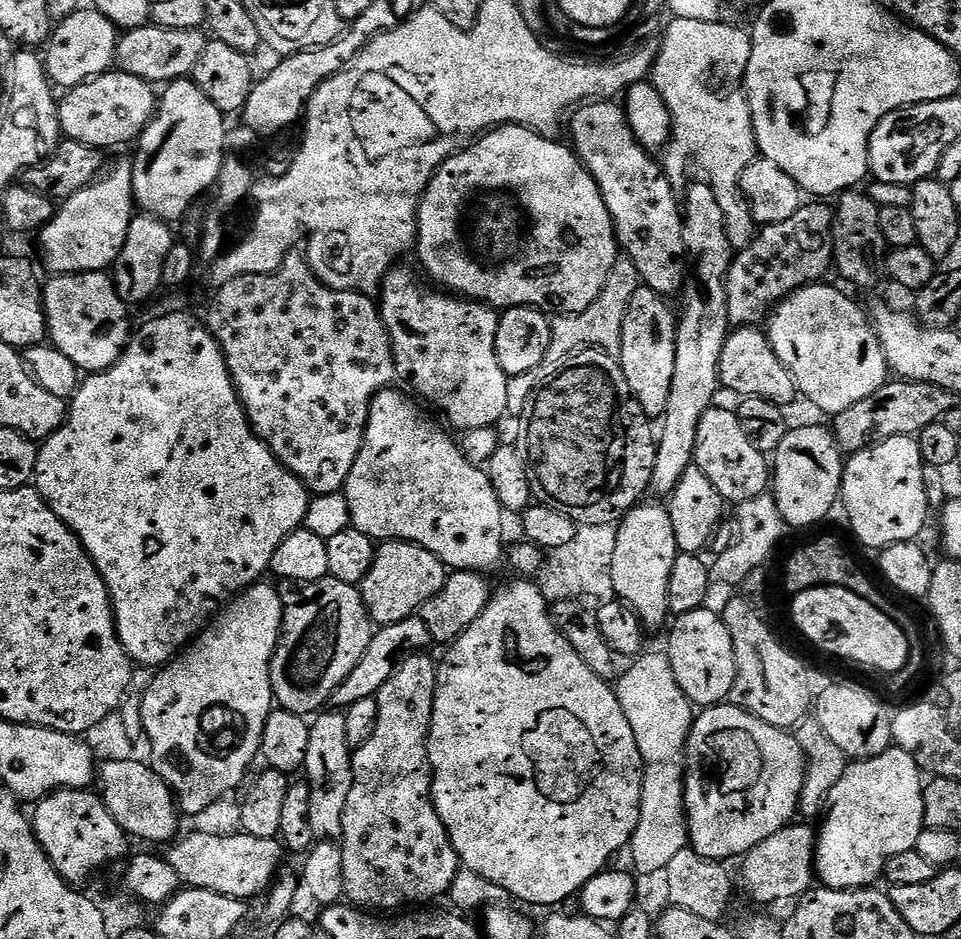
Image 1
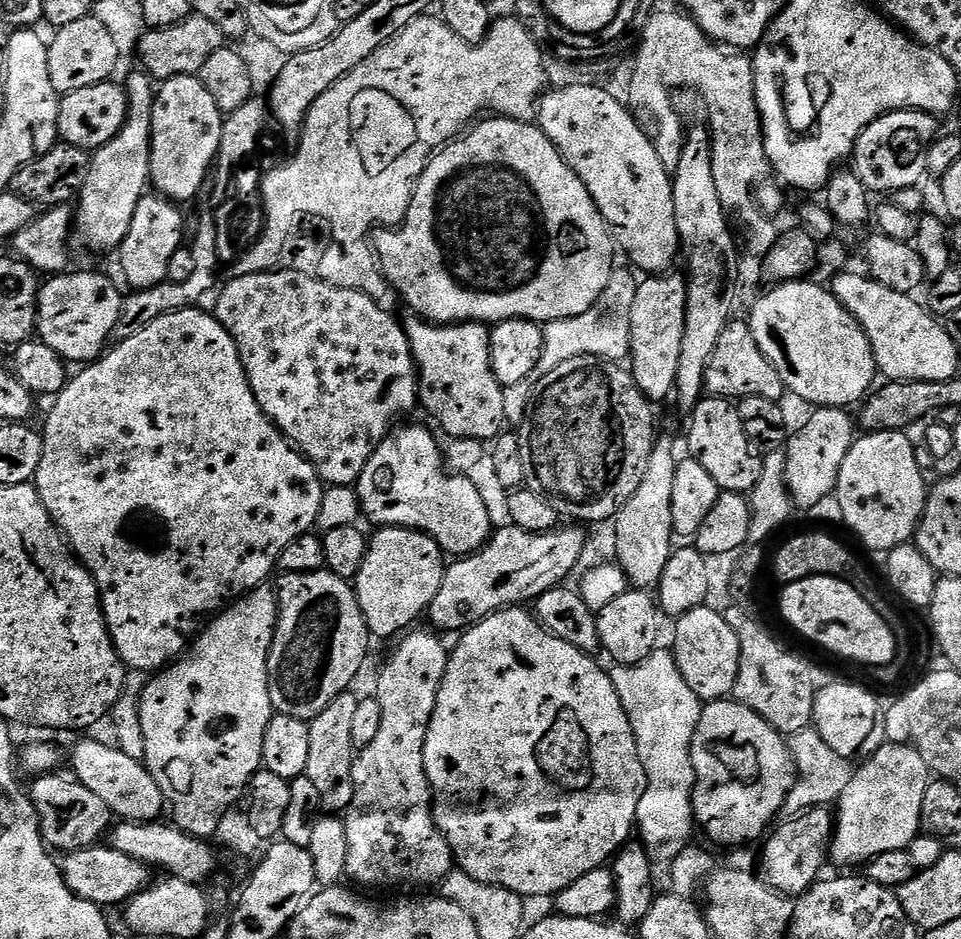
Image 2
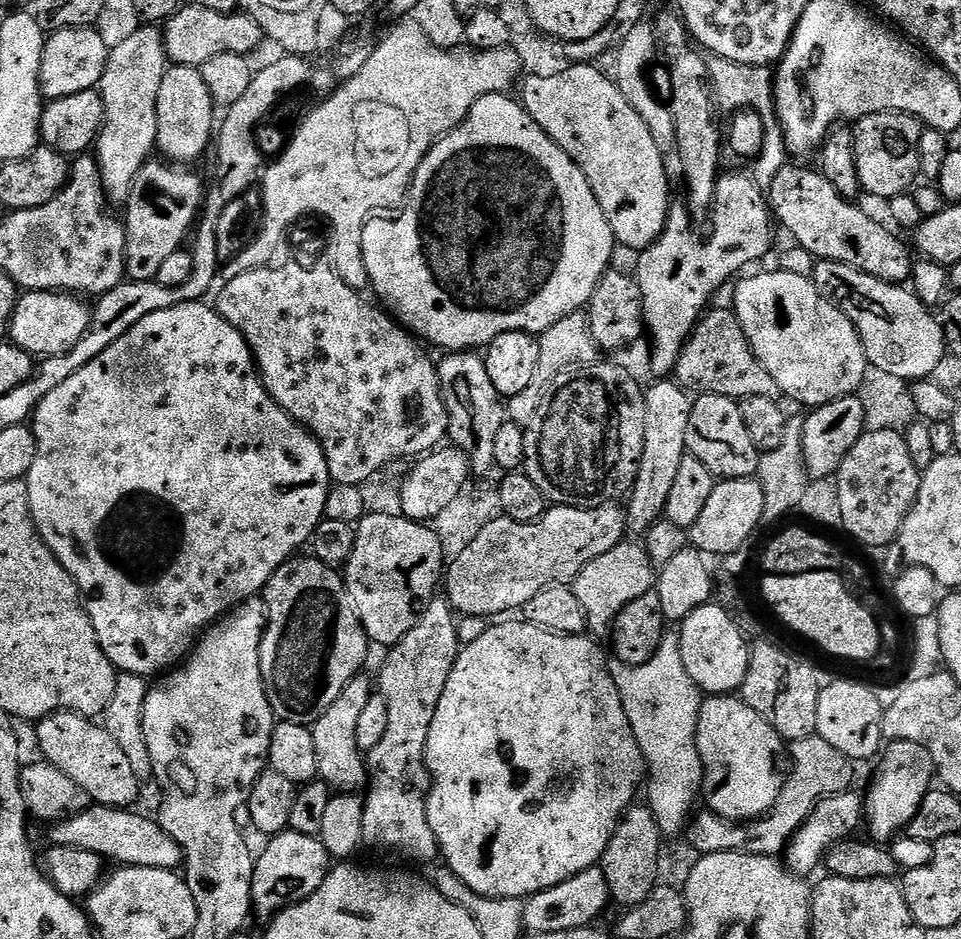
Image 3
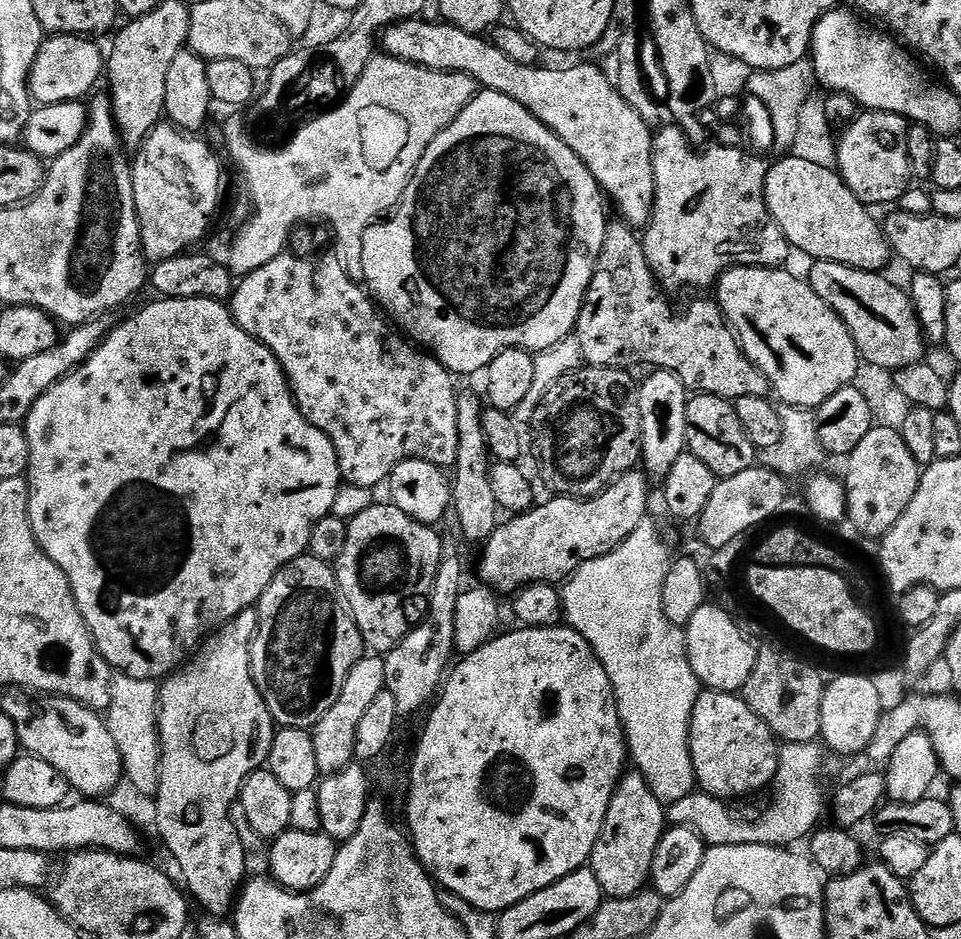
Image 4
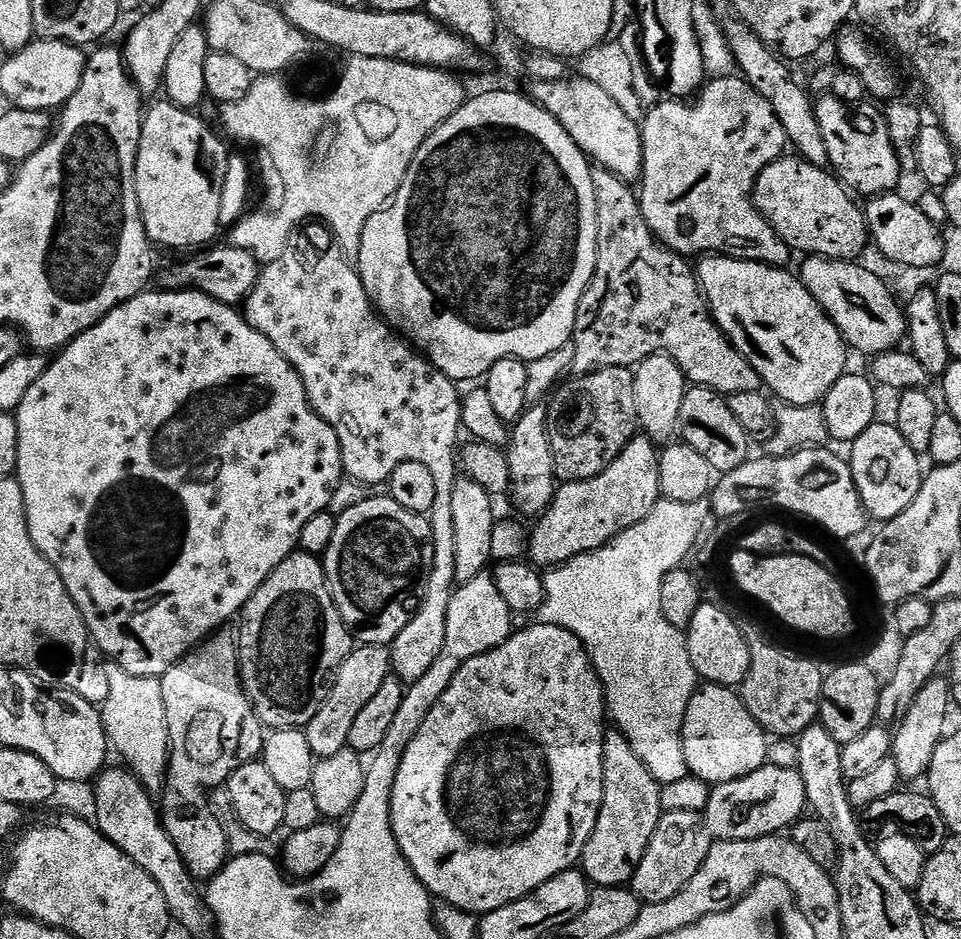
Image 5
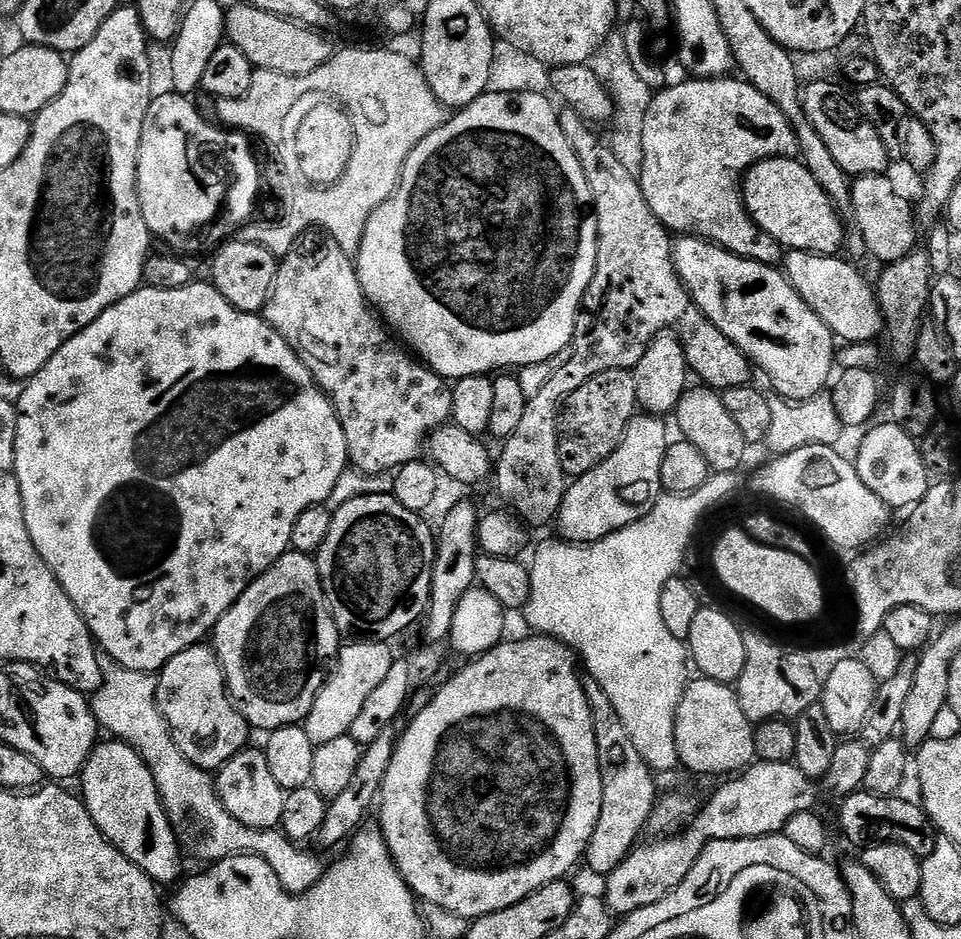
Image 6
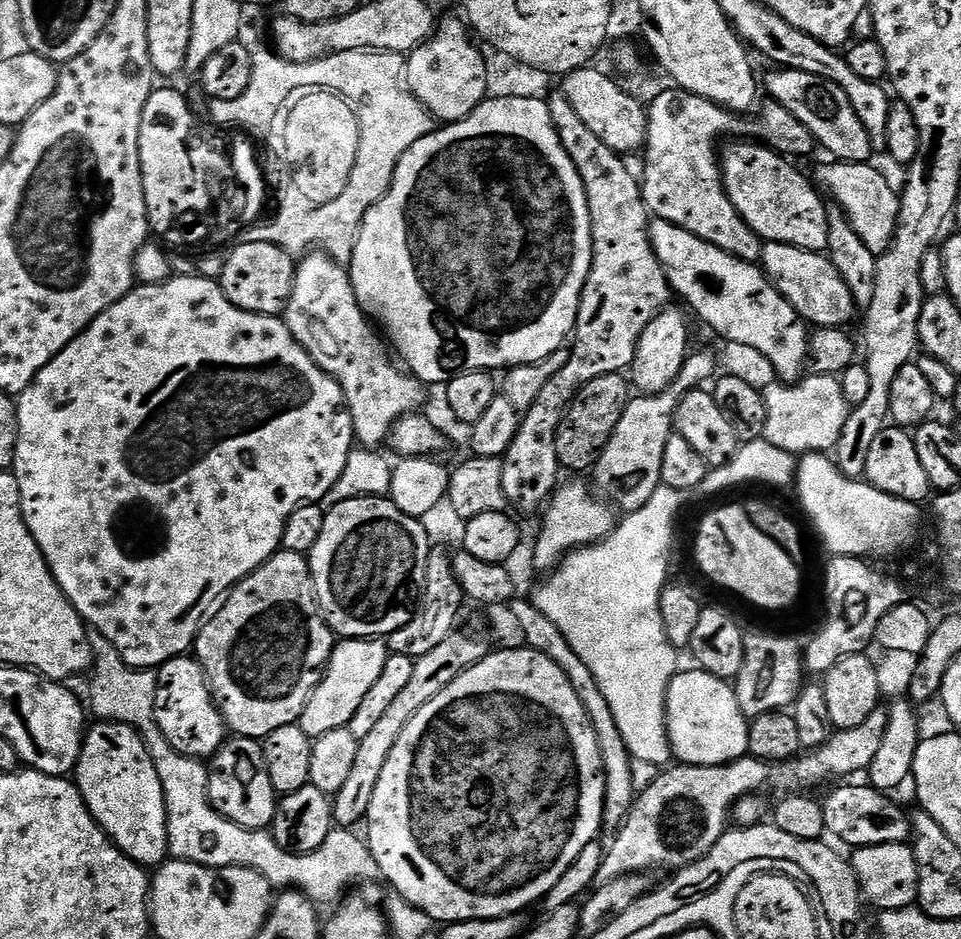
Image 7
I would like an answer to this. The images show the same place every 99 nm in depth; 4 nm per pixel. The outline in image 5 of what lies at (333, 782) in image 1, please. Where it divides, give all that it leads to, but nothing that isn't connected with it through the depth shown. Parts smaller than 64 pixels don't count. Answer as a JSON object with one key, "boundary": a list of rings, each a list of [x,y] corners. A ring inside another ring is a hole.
{"boundary":[[[378,644],[353,647],[331,681],[328,697],[322,706],[318,706],[318,714],[314,714],[314,718],[310,718],[310,722],[302,729],[306,734],[306,742],[310,742],[310,750],[314,750],[317,758],[330,758],[330,754],[338,754],[338,750],[348,747],[350,729],[354,727],[358,713],[364,709],[366,702],[370,702],[370,698],[374,698],[391,672],[392,653],[387,647]]]}

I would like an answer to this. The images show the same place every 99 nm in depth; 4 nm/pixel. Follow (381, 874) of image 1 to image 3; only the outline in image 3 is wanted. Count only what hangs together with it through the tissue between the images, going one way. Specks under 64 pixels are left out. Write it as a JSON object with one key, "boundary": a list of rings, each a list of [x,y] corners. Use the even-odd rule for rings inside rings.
{"boundary":[[[434,598],[424,607],[424,613],[418,618],[414,630],[387,649],[388,657],[380,668],[378,692],[390,706],[390,719],[386,722],[386,734],[382,742],[366,753],[366,797],[362,816],[364,844],[372,848],[385,848],[388,852],[401,852],[420,864],[428,864],[440,856],[436,835],[434,830],[430,830],[428,821],[430,777],[428,765],[424,763],[424,751],[426,738],[430,734],[430,722],[434,722],[434,710],[438,710],[438,698],[442,698],[442,690],[446,690],[446,678],[450,678],[450,670],[454,670],[454,662],[462,647],[456,620],[457,613],[448,605],[447,599]]]}

